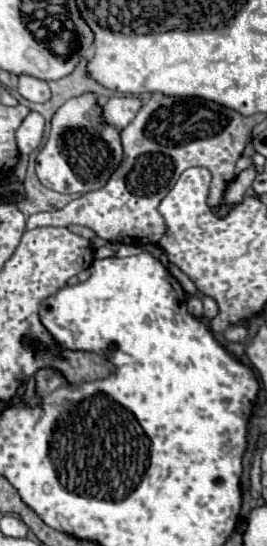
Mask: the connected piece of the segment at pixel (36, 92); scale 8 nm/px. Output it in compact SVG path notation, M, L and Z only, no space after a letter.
M19 76L19 88L17 90L29 102L43 104L43 102L51 100L51 90L49 90L47 82L31 78L31 76Z

